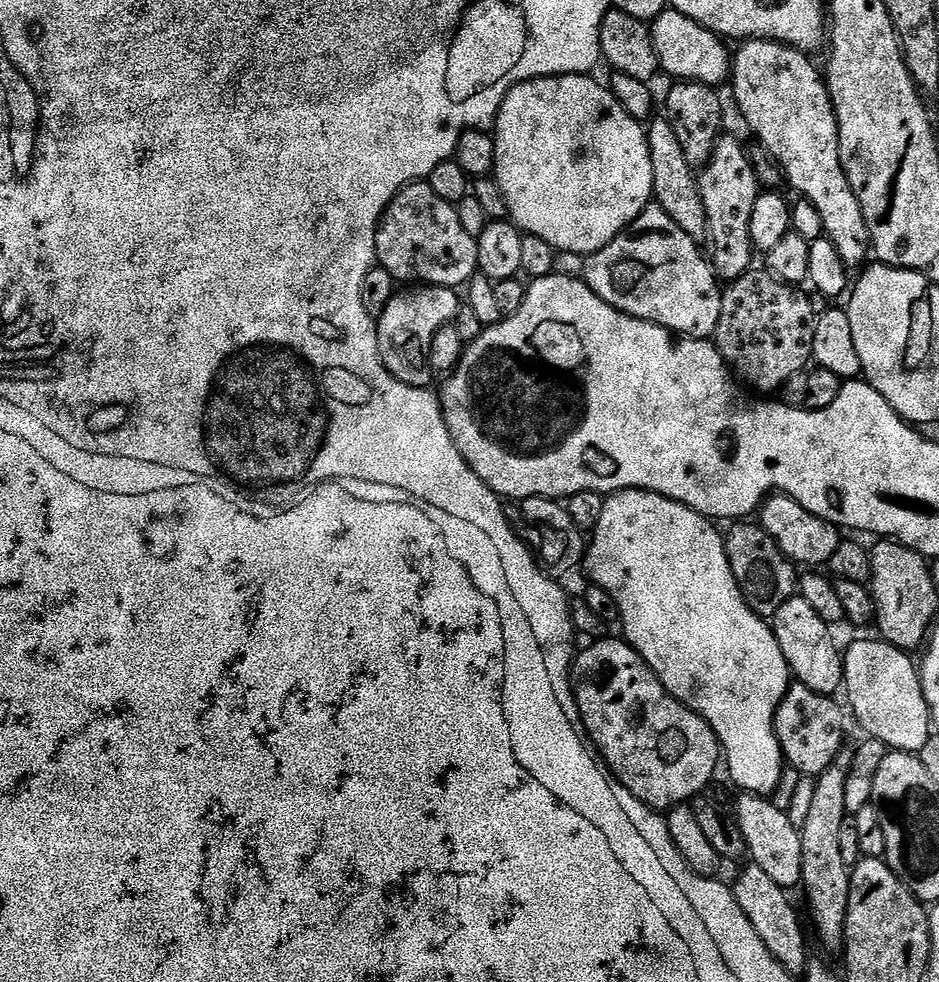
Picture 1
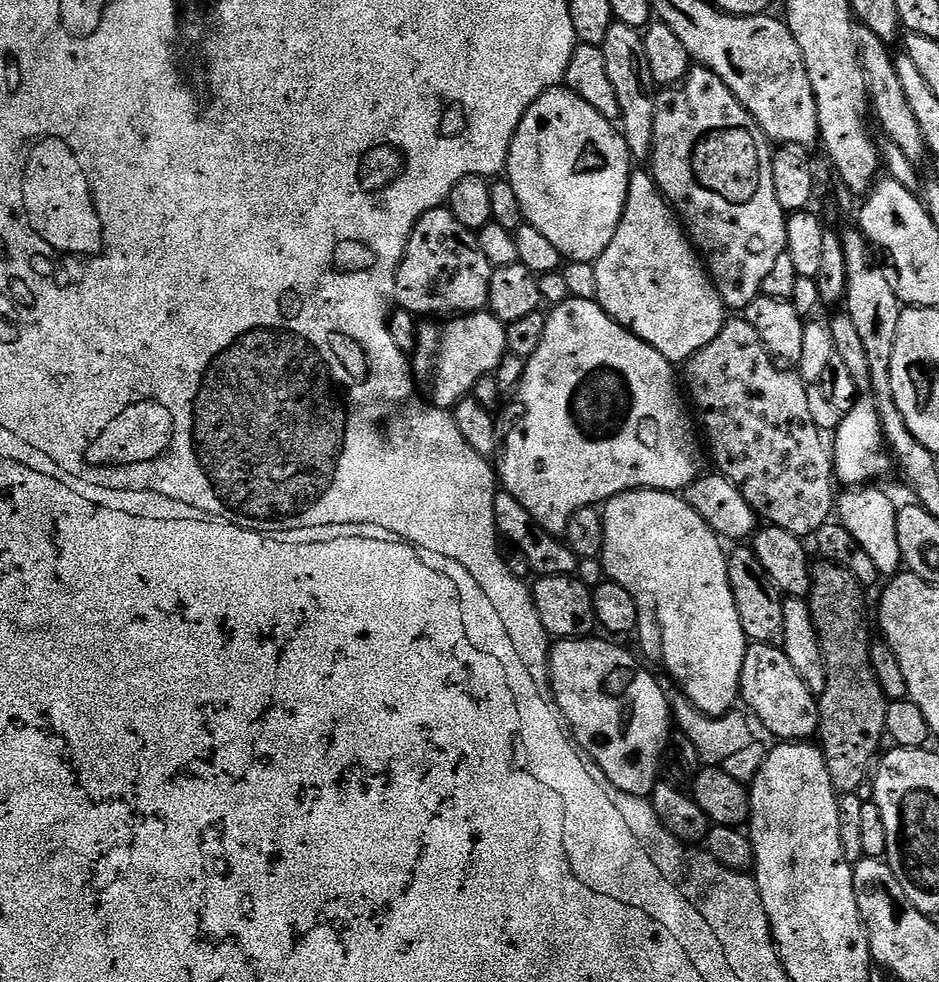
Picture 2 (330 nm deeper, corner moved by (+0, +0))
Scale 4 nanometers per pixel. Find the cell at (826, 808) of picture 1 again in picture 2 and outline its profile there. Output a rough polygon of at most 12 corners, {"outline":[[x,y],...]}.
{"outline":[[827,562],[806,597],[826,666],[818,744],[832,787],[869,779],[889,701],[862,585]]}

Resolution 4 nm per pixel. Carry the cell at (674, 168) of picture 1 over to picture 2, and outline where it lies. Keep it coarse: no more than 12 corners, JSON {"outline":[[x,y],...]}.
{"outline":[[614,22],[602,47],[633,161],[652,154],[656,97],[643,35]]}

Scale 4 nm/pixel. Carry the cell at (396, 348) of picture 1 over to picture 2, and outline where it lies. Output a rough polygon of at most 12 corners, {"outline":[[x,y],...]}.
{"outline":[[487,310],[424,322],[411,353],[419,391],[451,410],[506,354]]}

